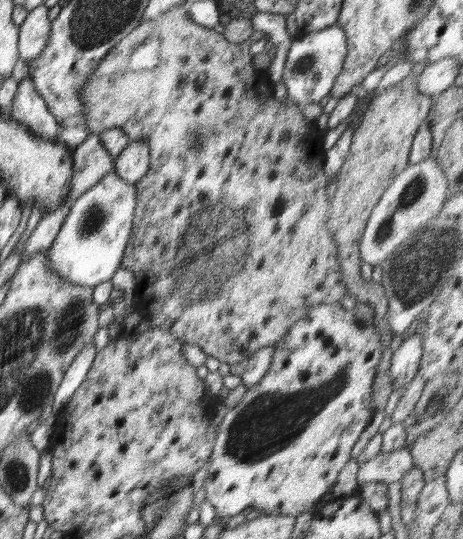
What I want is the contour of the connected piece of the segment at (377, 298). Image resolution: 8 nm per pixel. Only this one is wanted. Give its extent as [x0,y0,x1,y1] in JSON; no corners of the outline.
[327,74,434,350]

